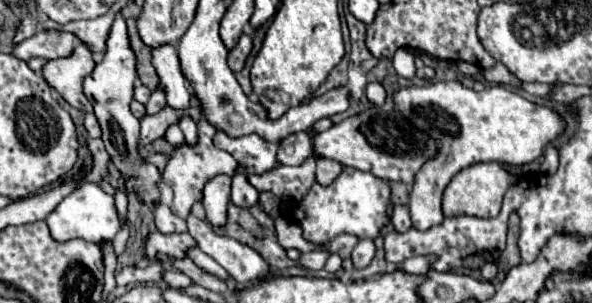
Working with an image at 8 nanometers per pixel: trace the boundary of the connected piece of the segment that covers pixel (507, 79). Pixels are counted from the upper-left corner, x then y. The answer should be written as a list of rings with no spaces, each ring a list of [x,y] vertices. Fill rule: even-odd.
[[[497,64],[495,68],[483,70],[485,80],[495,82],[495,84],[511,84],[511,86],[519,86],[519,80],[515,78],[515,74],[511,74],[503,64]]]

